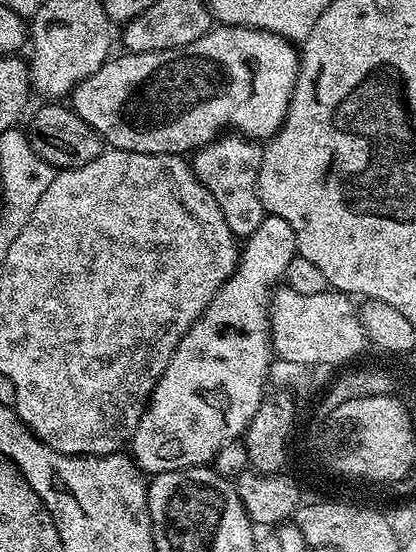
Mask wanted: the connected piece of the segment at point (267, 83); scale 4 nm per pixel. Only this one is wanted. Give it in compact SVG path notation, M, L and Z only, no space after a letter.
M223 24L209 30L206 36L194 40L194 44L182 44L182 48L155 50L154 52L142 52L141 54L124 52L121 55L121 58L116 58L117 56L109 57L108 61L102 64L102 68L98 68L98 72L82 79L72 89L70 105L72 111L78 116L82 116L82 120L86 120L86 124L90 124L90 128L94 128L94 132L98 132L111 149L142 152L143 154L179 154L184 156L189 152L199 150L208 142L219 138L222 132L228 131L253 140L267 140L273 137L284 123L284 117L292 99L292 89L296 83L296 69L300 66L297 47L289 39L271 34L265 30L252 30L249 26L225 26Z

